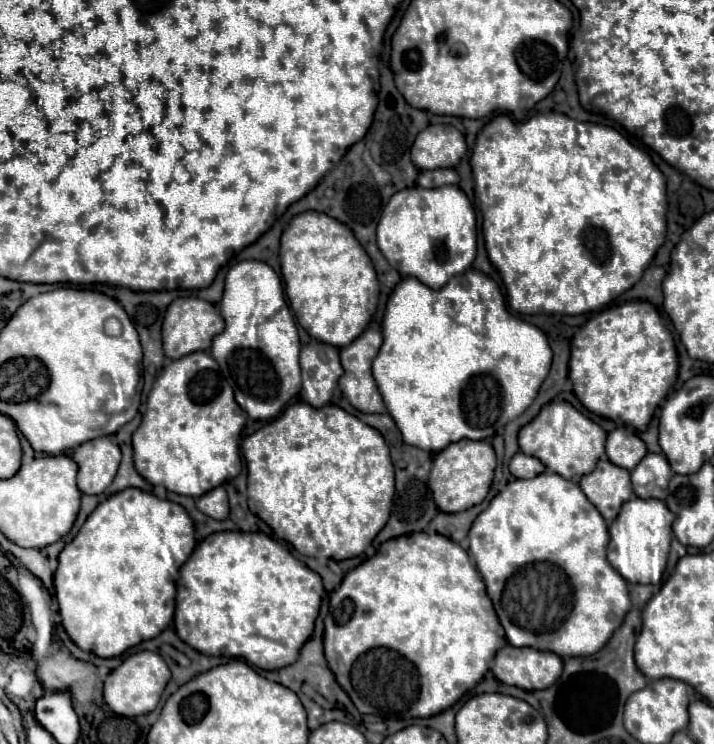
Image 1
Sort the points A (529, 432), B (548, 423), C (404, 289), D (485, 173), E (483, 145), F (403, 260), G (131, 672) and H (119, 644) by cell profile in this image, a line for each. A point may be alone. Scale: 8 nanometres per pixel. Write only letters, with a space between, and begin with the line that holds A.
A B
C
D E
F
G
H

